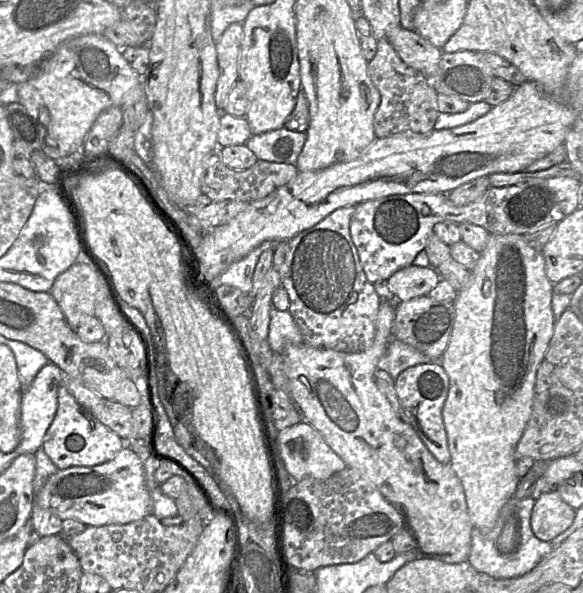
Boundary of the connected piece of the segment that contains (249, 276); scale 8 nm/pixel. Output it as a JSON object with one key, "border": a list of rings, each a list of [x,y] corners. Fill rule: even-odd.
{"border":[[[266,241],[254,248],[242,259],[232,263],[219,277],[220,283],[233,286],[250,293],[253,288],[253,275],[263,251],[276,246],[277,241]]]}

